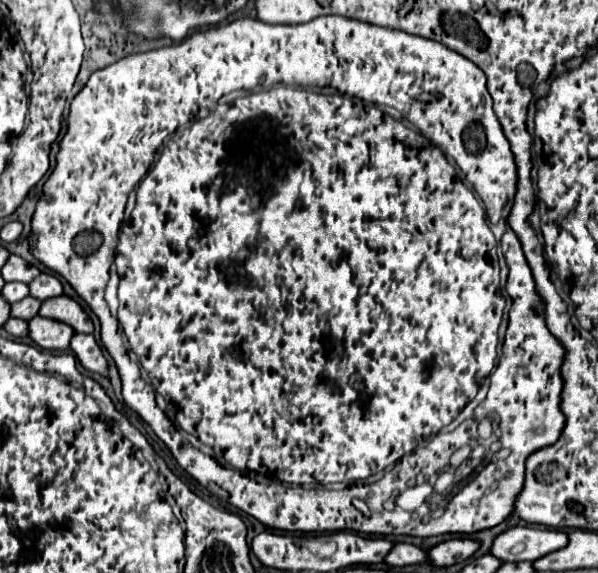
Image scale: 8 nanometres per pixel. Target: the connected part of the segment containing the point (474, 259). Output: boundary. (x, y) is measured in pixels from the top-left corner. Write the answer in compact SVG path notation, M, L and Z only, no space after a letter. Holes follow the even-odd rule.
M320 16L320 18L316 18L316 20L310 20L310 22L306 22L306 24L296 24L296 26L274 26L274 24L264 24L264 22L262 22L262 20L254 20L254 18L242 18L242 20L234 20L234 22L230 22L230 24L222 24L222 26L218 26L218 28L210 28L210 30L204 30L204 32L198 32L198 34L192 34L192 36L188 36L188 38L186 38L186 40L182 40L182 42L180 42L180 44L172 44L172 46L164 46L164 48L156 48L156 50L150 50L150 52L144 52L144 54L132 54L132 56L126 56L126 58L122 58L122 60L118 60L118 62L114 62L114 64L110 64L110 66L106 66L106 68L102 68L102 70L98 70L98 72L94 72L94 74L92 74L92 76L90 76L90 80L88 80L88 84L86 84L86 86L84 86L84 88L82 88L82 90L80 90L80 92L78 92L78 94L76 94L76 98L74 98L74 102L72 102L72 106L70 106L70 116L68 116L68 132L66 132L66 136L64 136L64 138L62 138L62 142L60 142L60 152L58 152L58 158L56 158L56 168L54 168L54 172L52 172L52 174L50 174L50 176L48 176L48 180L46 180L46 182L44 182L44 188L42 188L42 198L40 198L40 200L38 200L38 204L36 204L36 212L34 212L34 216L32 216L32 232L36 232L36 234L38 234L38 240L36 240L36 244L34 244L34 248L32 248L32 254L34 254L34 256L36 256L36 258L38 258L38 260L40 260L40 262L42 262L42 264L44 264L44 266L48 266L48 268L50 268L50 270L54 270L54 272L58 272L58 274L60 274L60 276L64 276L64 278L66 278L66 280L68 280L68 282L70 282L70 286L72 286L72 288L74 288L74 290L76 290L76 292L78 292L78 296L80 296L80 298L84 298L84 302L86 302L86 304L88 304L88 306L90 306L90 308L92 308L92 312L94 312L94 314L96 314L96 316L98 316L98 318L100 318L100 326L102 326L102 344L104 344L104 346L106 346L106 350L108 350L108 352L110 352L110 356L112 356L112 358L114 358L114 362L116 362L116 366L118 366L118 372L120 372L120 378L122 378L122 398L124 398L124 402L126 402L126 404L128 404L128 406L130 406L130 408L132 408L132 410L136 410L136 412L138 412L138 414L140 414L140 416L142 416L142 418L144 418L144 420L146 420L146 422L148 422L148 424L150 424L150 428L152 428L152 430L154 430L154 434L156 434L156 436L158 436L158 438L160 438L160 440L162 440L162 442L164 442L164 444L166 444L166 446L168 446L168 450L170 450L170 452L172 452L172 456L174 456L174 458L176 458L176 462L178 462L178 464L180 464L180 466L182 466L182 468L184 468L184 470L186 470L186 472L188 472L188 474L190 474L190 476L192 476L192 478L194 478L194 480L198 480L198 482L200 482L200 484L202 484L202 486L206 486L206 488L208 488L208 486L210 486L210 484L212 484L212 482L214 482L214 484L218 484L218 486L220 486L220 488L222 488L222 490L226 490L226 492L228 492L228 502L230 502L230 504L234 504L234 506L236 506L236 508L240 508L240 510L242 510L242 512L246 512L246 514L250 514L250 516L254 516L254 518L256 518L256 520L260 520L260 522L262 522L262 524L264 524L264 526L268 526L268 528L278 528L278 530L290 530L290 532L336 532L336 530L356 530L356 532L368 532L368 534L406 534L406 536L438 536L438 534L472 534L472 532L478 532L478 530L484 530L484 528L492 528L492 526L496 526L496 524L500 524L500 522L502 522L502 520L504 520L504 518L506 518L506 516L508 516L508 514L510 514L510 512L512 512L512 500L514 500L514 498L516 498L516 492L520 492L520 484L522 484L522 480L524 480L524 460L526 460L526 456L530 456L530 454L532 454L532 452L536 452L536 448L544 448L544 446L548 446L548 444L552 444L552 442L556 442L556 440L558 440L558 436L560 436L560 428L562 428L562 426L564 426L564 414L562 414L562 412L560 412L560 406L558 406L558 404L560 404L560 392L562 392L562 380L560 380L560 372L558 372L558 366L556 366L556 368L548 368L548 366L546 366L546 364L562 364L562 358L564 358L564 348L562 348L562 346L560 346L560 342L558 342L558 340L556 340L556 338L552 338L552 336L550 336L550 332L548 332L548 328L546 328L546 322L544 322L544 318L542 318L542 304L540 304L540 298L538 298L538 296L536 296L536 290L534 290L534 278L532 278L532 272L530 272L530 266L528 266L528 264L526 264L526 258L524 258L524 254L522 254L522 248L520 248L520 240L518 240L518 238L516 238L516 234L514 234L514 232L512 232L512 230L510 230L510 228L506 228L506 230L504 230L504 234L502 234L502 238L500 238L500 244L502 244L502 254L504 254L504 258L506 258L506 266L508 266L508 282L506 282L506 292L508 292L508 294L510 294L510 298L512 298L512 310L510 310L510 312L508 312L508 328L506 328L506 336L504 336L504 346L502 346L502 356L500 356L500 358L498 358L498 366L496 366L496 370L494 370L494 372L492 372L492 371L493 371L493 369L494 369L494 360L496 360L496 351L497 351L497 347L498 347L498 345L499 345L499 342L500 342L500 339L499 339L499 336L498 336L498 326L500 326L500 318L502 318L502 310L504 310L504 306L506 306L506 300L504 300L504 296L500 296L500 268L498 268L498 256L496 256L496 238L494 238L494 234L492 234L492 232L490 232L490 228L488 228L488 224L486 224L486 220L484 220L484 210L482 210L482 204L480 204L480 202L478 202L478 198L476 198L476 194L474 194L474 190L472 190L472 188L470 188L470 186L468 186L468 184L466 184L466 182L464 182L464 180L460 180L460 178L458 178L458 176L456 176L456 168L454 168L454 166L452 166L452 164L450 164L450 162L448 162L448 158L452 158L452 160L454 160L454 162L456 162L456 166L458 166L458 168L460 168L460 170L462 170L462 172L464 172L464 176L466 176L466 180L468 180L468 182L470 182L470 184L472 184L472 186L474 186L474 190L476 190L476 192L478 192L478 196L480 196L480 200L482 200L482 202L484 202L484 206L486 206L486 214L488 214L488 218L490 218L490 222L492 222L492 224L498 224L498 222L502 222L502 220L506 220L506 218L508 218L508 214L510 214L510 208L512 208L512 196L514 196L514 192L516 192L516 164L514 164L514 156L512 156L512 152L510 152L510 144L508 144L508 140L506 140L506 136L504 136L504 134L502 134L502 128L500 128L500 122L498 122L498 118L496 118L496 114L494 114L494 110L492 110L492 98L490 98L490 94L488 94L488 90L486 90L486 74L484 74L484 72L482 72L482 70L480 70L480 68L478 68L478 66L476 66L476 64L474 64L474 62L470 62L470 60L468 60L468 58L464 58L464 56L462 56L462 54L458 54L458 52L454 52L454 50L450 50L450 48L446 48L446 46L442 46L442 44L440 44L440 42L432 42L432 40L426 40L426 38L418 38L418 36L412 36L412 34L406 34L406 32L400 32L400 30L390 30L390 28L380 28L380 26L372 26L372 24L364 24L364 22L358 22L358 20L348 20L348 18L340 18L340 16ZM200 108L208 108L208 116L206 116L206 118L198 118L198 120L192 120L192 118L194 118L194 116L196 116L196 114L198 114L198 110L200 110ZM384 108L396 108L396 110L398 110L398 112L402 112L402 120L394 120L394 118L392 118L392 116L390 116L390 114L388 114L388 112L384 112ZM164 142L166 142L166 148L164 148L164 150L162 150L162 152L160 152L160 158L158 158L158 162L154 162L154 156L156 156L156 152L158 152L158 150L160 150L160 148L162 148L162 144L164 144ZM232 142L234 142L234 144L236 144L236 142L238 142L238 152L230 152L230 162L220 162L220 160L226 160L226 148L230 148L230 146L232 146ZM212 164L214 164L214 176L212 176L212 178L204 178L204 176L200 176L200 172L202 172L202 174L204 174L204 172L206 172L206 174L208 174L208 170L210 170L210 166L212 166ZM136 184L138 184L138 190L136 190L136 194L138 194L138 200L136 200L136 208L134 208L134 210L132 210L132 216L130 216L130 220L128 220L128 222L126 222L126 224L124 224L124 228L122 228L122 234L120 234L120 242L118 242L118 230L120 230L120 224L122 224L122 220L124 220L124 204L126 204L126 196L128 196L128 192L130 192L130 188L134 188L134 186L136 186ZM115 254L116 254L116 268L118 268L118 276L120 276L120 286L118 286L118 298L120 298L120 308L118 308L118 320L120 320L120 324L118 324L118 320L116 320L116 318L114 318L114 316L112 316L112 314L110 314L110 308L108 308L108 304L106 304L106 300L104 300L104 292L106 292L106 284L108 284L108 280L110 280L110 276L108 276L108 272L110 272L110 266L112 266L112 264L114 264L114 261L115 261ZM124 336L126 336L126 338L128 338L128 342L130 342L130 348L132 348L132 352L134 352L134 354L136 354L136 356L138 356L138 362L140 362L140 366L142 366L142 368L144 368L144 370L146 370L146 372L148 372L148 376L150 376L150 380L152 380L152 386L154 386L154 388L156 388L156 390L158 390L158 392L160 392L160 394L162 394L162 396L164 396L164 398L166 398L166 402L168 402L168 408L170 408L170 412L172 412L172 414L174 414L174 416L176 416L176 420L178 420L178 426L180 426L180 428L182 428L182 430L184 430L184 432L188 432L188 434L192 434L192 436L196 436L196 438L198 438L198 440L200 440L200 442L202 442L202 444L206 444L206 446L210 446L210 448L212 448L212 450L214 450L214 454L212 454L212 456L210 456L210 454L206 454L206 452L202 452L202 450L200 450L200 448L196 448L196 446L192 446L192 444L190 444L190 442L188 442L188 440L186 440L186 438L184 438L184 436L182 436L182 434L180 434L180 430L176 430L176 424L174 424L174 422L172 422L172 420L170 420L170 418L168 418L168 416L166 416L166 412L162 412L162 410L160 410L160 408L158 408L158 404L156 404L156 398L154 398L154 388L152 388L152 386L150 386L150 384L146 384L146 382L144 382L144 380L142 380L142 374L140 374L140 368L138 368L138 364L136 364L136 362L132 362L132 360L130 360L130 356L128 356L128 350L126 350L126 348L124 348ZM487 393L488 393L488 410L498 410L498 416L500 416L500 426L501 426L501 427L502 427L502 429L503 429L503 430L504 430L504 436L502 436L502 437L501 437L501 442L502 442L502 444L506 444L506 446L508 446L508 448L512 448L512 452L510 452L510 454L508 454L508 458L504 458L504 460L496 460L496 462L492 462L492 464L488 464L488 466L486 466L486 468L484 468L484 470L482 470L482 472L480 472L480 474L478 474L478 476L476 476L476 478L474 478L474 480L472 480L472 482L468 482L468 484L466 484L466 486L464 486L464 488L462 488L462 490L460 490L460 492L458 492L458 494L456 494L456 496L454 496L454 498L452 498L452 500L450 500L450 502L448 502L448 506L446 506L446 510L444 510L444 514L442 514L442 516L440 516L440 518L438 518L438 520L430 520L430 522L426 522L426 524L424 524L424 522L420 522L420 520L414 520L414 518L412 518L412 516L410 516L410 514L408 514L408 512L406 512L406 510L403 510L403 509L401 509L401 508L399 508L399 507L395 507L395 509L394 509L394 510L386 510L386 508L384 508L384 506L382 506L382 502L374 502L374 500L372 500L372 498L374 498L374 494L372 494L372 496L370 496L370 492L368 492L368 494L364 494L364 496L362 496L362 488L358 488L358 490L360 490L360 492L358 492L358 494L360 494L360 498L362 498L362 500L364 500L364 502L368 502L368 504L370 504L370 506L372 506L372 510L370 510L370 516L364 516L364 514L362 514L362 512L358 512L358 510L356 510L356 508L354 508L354 506L352 506L352 502L350 502L350 496L348 496L348 490L343 490L343 489L346 489L346 488L348 488L348 482L352 482L352 480L364 480L364 478L368 478L368 476L370 476L370 474L376 474L376 472L380 472L380 470L384 470L384 468L386 468L386 466L388 466L388 464L392 464L392 462L396 462L396 460L400 460L400 458L402 458L402 456L404 456L404 454L409 454L409 453L411 453L411 452L412 452L412 450L414 450L414 448L418 448L418 447L420 447L420 446L422 446L422 445L424 445L424 444L426 444L426 442L429 442L429 440L430 440L430 439L431 439L431 438L432 438L432 437L433 437L433 436L435 436L435 435L436 435L436 432L438 432L438 430L443 430L443 431L444 431L444 433L446 433L446 432L447 432L447 433L448 433L448 432L451 432L451 431L453 431L453 430L455 430L455 429L456 429L456 428L457 428L457 427L458 427L458 426L459 426L459 425L460 425L460 424L461 424L461 423L462 423L462 422L463 422L463 421L465 421L465 420L466 420L466 419L468 419L468 418L471 418L471 417L472 417L472 416L473 416L473 412L474 412L474 409L475 409L475 408L476 408L476 407L477 407L477 406L478 406L478 405L479 405L479 404L480 404L480 403L482 403L482 402L483 402L483 401L484 401L484 399L485 399L485 398L486 398L486 396L487 396Z

